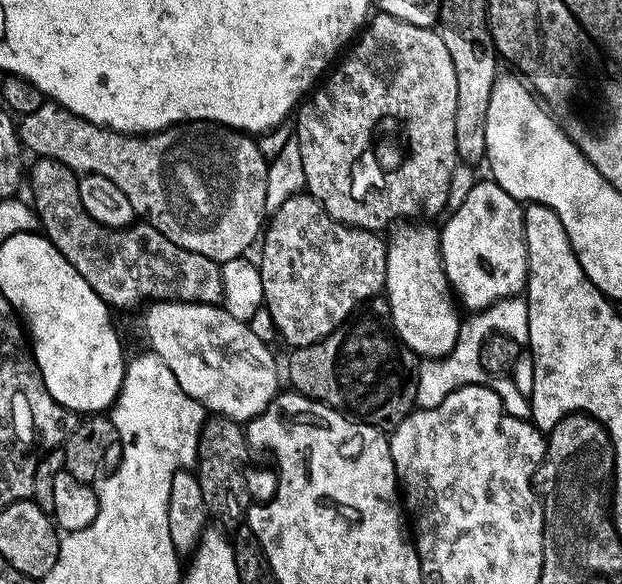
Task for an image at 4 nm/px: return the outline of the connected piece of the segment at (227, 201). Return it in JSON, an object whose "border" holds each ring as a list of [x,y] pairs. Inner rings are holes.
{"border":[[[45,103],[42,107],[38,107],[38,111],[34,111],[22,118],[18,125],[18,132],[20,144],[29,154],[32,152],[32,155],[36,157],[54,159],[58,163],[70,167],[72,172],[77,175],[93,173],[94,175],[105,176],[106,179],[110,179],[110,183],[114,183],[114,187],[118,187],[118,191],[126,194],[126,199],[130,199],[130,207],[134,207],[136,216],[141,222],[155,227],[162,235],[166,235],[166,239],[170,239],[170,243],[174,243],[186,251],[194,251],[198,255],[206,255],[211,261],[223,263],[235,257],[245,256],[248,253],[247,249],[252,244],[254,244],[253,246],[257,244],[258,238],[265,228],[266,214],[269,212],[266,207],[266,175],[268,174],[269,158],[267,156],[264,157],[259,143],[256,142],[259,140],[255,136],[242,133],[238,129],[229,129],[226,125],[213,125],[207,121],[186,121],[183,125],[172,125],[168,129],[163,129],[161,133],[150,133],[147,135],[115,133],[112,129],[103,129],[100,125],[95,125],[78,115],[74,115],[71,111],[63,109],[58,104]]]}

